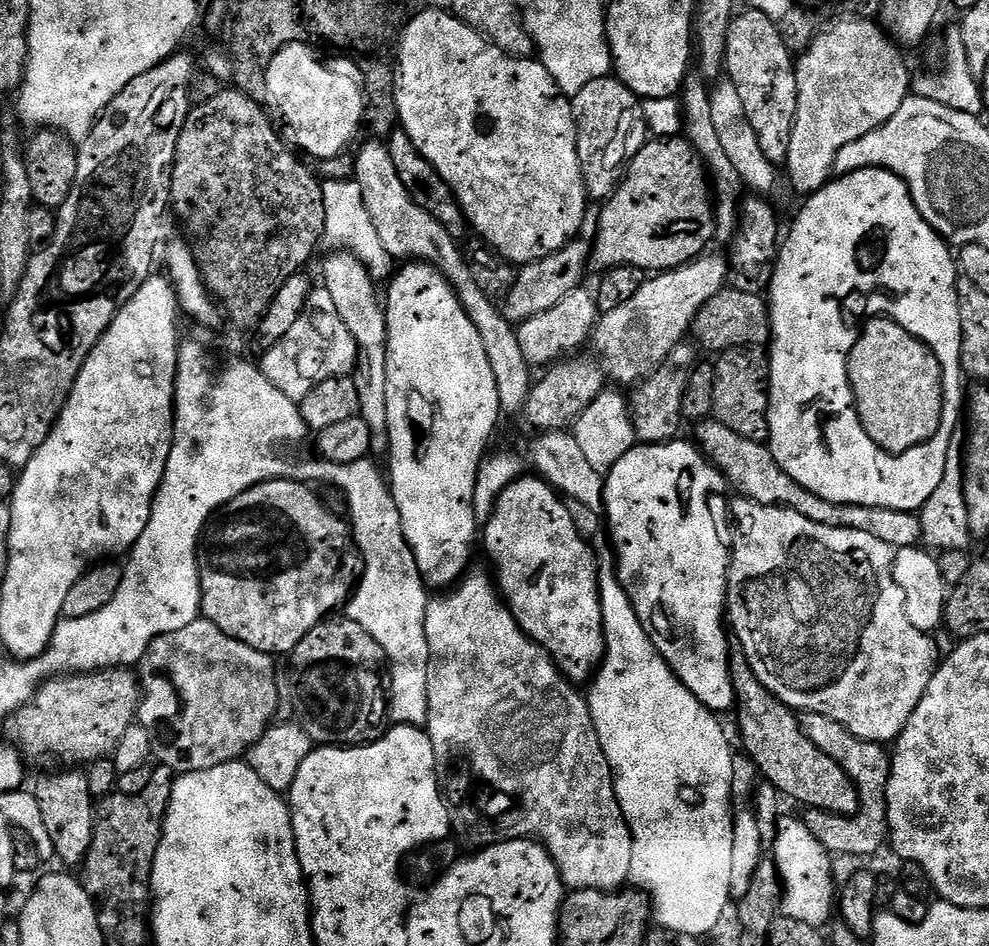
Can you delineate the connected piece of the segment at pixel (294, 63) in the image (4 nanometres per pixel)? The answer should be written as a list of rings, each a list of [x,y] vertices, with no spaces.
[[[285,43],[270,62],[266,74],[266,104],[280,115],[279,123],[292,131],[295,147],[301,153],[309,152],[320,160],[332,162],[364,124],[366,89],[355,71],[343,72],[332,64],[319,64],[315,54],[300,43]]]

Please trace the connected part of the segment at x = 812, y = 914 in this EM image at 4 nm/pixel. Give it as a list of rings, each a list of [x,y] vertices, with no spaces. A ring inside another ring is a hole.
[[[780,822],[777,826],[777,841],[774,842],[770,856],[775,861],[783,885],[783,915],[797,922],[806,922],[806,926],[824,926],[834,916],[834,897],[838,888],[832,885],[833,857],[824,849],[822,842],[818,842],[818,838],[814,838],[814,834],[810,834],[803,823]]]

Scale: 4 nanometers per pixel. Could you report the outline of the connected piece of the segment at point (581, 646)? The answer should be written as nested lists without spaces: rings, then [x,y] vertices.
[[[525,474],[519,480],[515,480],[506,490],[502,490],[500,501],[494,506],[492,517],[487,520],[482,528],[482,544],[496,567],[494,580],[502,593],[502,599],[508,605],[512,616],[518,622],[518,626],[528,635],[535,644],[541,644],[548,651],[549,656],[561,672],[573,682],[587,681],[600,667],[600,661],[604,659],[604,623],[602,622],[602,606],[600,605],[600,569],[598,567],[598,556],[595,551],[588,549],[589,541],[580,535],[580,529],[576,526],[576,520],[572,517],[572,509],[562,499],[559,492],[552,485],[541,480],[539,475]]]

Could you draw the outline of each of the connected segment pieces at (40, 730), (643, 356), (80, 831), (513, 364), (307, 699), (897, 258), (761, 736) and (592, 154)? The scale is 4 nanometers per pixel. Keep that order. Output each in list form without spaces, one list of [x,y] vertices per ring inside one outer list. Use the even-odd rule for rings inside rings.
[[[121,666],[119,668],[106,668],[98,672],[85,672],[83,674],[61,674],[53,679],[44,681],[41,684],[36,695],[32,697],[32,701],[24,708],[20,708],[14,713],[13,716],[8,717],[6,721],[6,727],[8,727],[8,733],[6,733],[7,739],[11,741],[16,748],[20,750],[25,757],[31,758],[31,756],[53,756],[56,760],[61,760],[61,765],[72,766],[77,760],[78,763],[83,764],[80,766],[89,766],[100,757],[111,757],[116,751],[118,742],[122,742],[122,734],[126,734],[126,730],[137,719],[140,711],[140,697],[142,693],[140,691],[140,681],[135,671],[129,670],[127,667]]]
[[[705,254],[683,268],[661,272],[645,279],[642,290],[618,310],[610,310],[599,317],[594,329],[594,344],[600,351],[599,363],[609,381],[635,386],[654,374],[666,362],[670,350],[689,335],[694,318],[714,294],[729,283],[728,262],[723,255]]]
[[[60,770],[57,776],[49,780],[40,780],[34,787],[34,794],[38,798],[38,807],[42,810],[43,825],[54,844],[55,859],[61,861],[69,869],[79,869],[84,863],[86,854],[90,850],[90,842],[94,834],[94,822],[96,821],[96,809],[94,797],[87,785],[87,778],[80,770]]]
[[[378,140],[369,141],[355,156],[352,172],[354,181],[360,186],[364,206],[386,252],[400,262],[431,264],[447,278],[470,322],[474,322],[474,326],[478,326],[478,334],[482,334],[482,346],[486,346],[486,358],[490,358],[490,370],[494,370],[494,382],[498,386],[501,413],[523,413],[524,404],[532,392],[534,375],[532,376],[533,369],[522,354],[522,346],[518,346],[516,328],[506,319],[497,301],[486,298],[486,294],[482,294],[481,288],[475,284],[474,277],[470,275],[467,257],[459,243],[433,215],[410,198],[409,191],[398,177],[397,167],[390,158],[387,145]]]
[[[325,618],[321,624],[314,626],[314,630],[310,630],[310,634],[306,634],[306,638],[302,638],[302,642],[298,642],[298,646],[290,653],[292,665],[288,668],[288,684],[286,680],[286,692],[292,695],[292,708],[296,711],[295,719],[304,727],[306,734],[310,734],[313,745],[316,746],[359,746],[362,744],[372,744],[380,739],[386,731],[386,721],[389,719],[388,701],[390,699],[390,688],[386,683],[386,677],[390,672],[390,665],[386,654],[382,650],[382,646],[378,646],[378,642],[374,642],[374,638],[370,638],[370,634],[366,634],[366,630],[362,630],[362,626],[358,626],[358,622],[347,618]]]
[[[863,168],[857,172],[841,175],[839,178],[833,178],[817,192],[811,193],[805,200],[808,201],[801,206],[800,213],[797,214],[796,221],[792,224],[792,229],[789,232],[787,229],[786,235],[779,245],[776,268],[772,271],[770,289],[772,338],[768,361],[768,438],[766,441],[768,449],[774,454],[774,462],[778,462],[778,466],[782,470],[786,470],[786,474],[790,474],[790,478],[794,478],[794,482],[798,482],[798,486],[806,486],[806,490],[810,490],[810,494],[818,494],[818,498],[826,498],[826,502],[919,513],[923,504],[942,481],[950,438],[956,426],[961,423],[962,405],[966,400],[965,389],[963,387],[960,389],[962,318],[956,293],[958,264],[954,259],[953,249],[948,241],[943,236],[939,236],[922,218],[918,206],[914,206],[908,187],[894,173],[888,172],[885,168]],[[864,312],[885,312],[888,315],[888,320],[897,329],[908,324],[907,335],[909,337],[912,337],[916,332],[924,332],[924,340],[932,340],[932,348],[936,348],[936,352],[940,352],[940,360],[944,360],[944,372],[948,372],[948,408],[944,408],[944,428],[940,428],[940,436],[936,436],[936,440],[932,440],[932,444],[924,444],[924,448],[916,448],[916,452],[904,450],[904,460],[888,460],[888,456],[884,456],[884,452],[872,452],[872,444],[868,444],[868,436],[864,436],[864,432],[860,432],[860,424],[856,424],[856,412],[852,412],[852,396],[848,396],[848,384],[844,384],[844,352],[848,352],[848,348],[852,348],[852,332],[844,332],[844,320],[848,320],[848,324],[852,324],[852,316],[861,316],[864,320]]]
[[[739,646],[729,651],[728,665],[736,695],[734,716],[740,719],[743,751],[754,761],[759,775],[772,784],[781,797],[789,796],[805,804],[805,809],[832,812],[836,816],[855,816],[860,808],[860,795],[846,770],[842,770],[842,766],[838,766],[830,754],[822,754],[822,750],[818,750],[818,746],[806,738],[799,715],[770,690],[766,690],[762,682],[758,682],[746,654]]]
[[[607,75],[590,82],[590,86],[582,86],[582,90],[578,90],[578,94],[571,97],[571,101],[572,113],[576,119],[578,162],[582,166],[584,185],[593,201],[609,200],[616,192],[620,181],[624,179],[628,166],[638,154],[638,150],[642,150],[642,146],[650,139],[648,121],[644,119],[644,105],[641,97],[634,95],[619,78]]]

